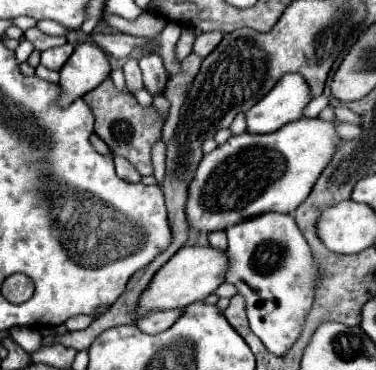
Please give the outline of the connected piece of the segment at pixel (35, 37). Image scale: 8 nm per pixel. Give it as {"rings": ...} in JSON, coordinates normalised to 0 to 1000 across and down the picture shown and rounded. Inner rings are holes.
{"rings":[[[80,76],[64,86],[64,103],[80,108],[106,141],[112,135],[128,135],[138,124],[160,124],[160,119],[176,119],[176,103],[144,103],[144,97],[122,97],[112,92],[101,76]]]}

